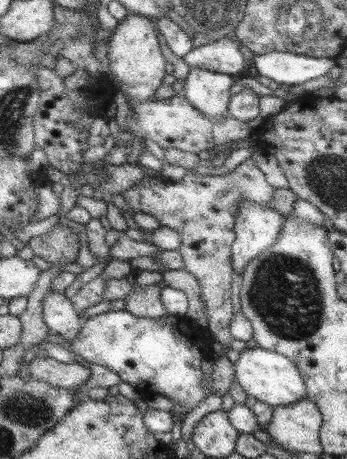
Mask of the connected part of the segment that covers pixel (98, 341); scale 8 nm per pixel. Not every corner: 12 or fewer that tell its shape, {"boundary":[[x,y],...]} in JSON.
{"boundary":[[108,311],[69,343],[84,361],[171,400],[174,420],[236,374],[204,352],[185,317]]}

